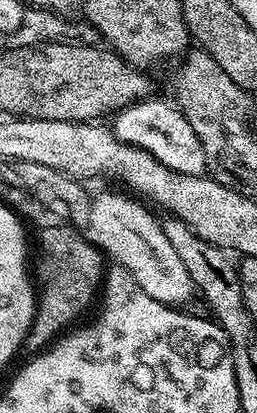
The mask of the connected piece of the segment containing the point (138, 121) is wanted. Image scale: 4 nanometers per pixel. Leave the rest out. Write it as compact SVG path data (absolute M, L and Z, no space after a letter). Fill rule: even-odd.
M149 99L137 101L115 114L114 132L119 141L146 151L158 159L170 171L178 171L182 175L201 175L206 169L206 155L202 151L202 143L198 135L194 135L194 127L186 119L186 115L175 104L167 105L164 101Z

